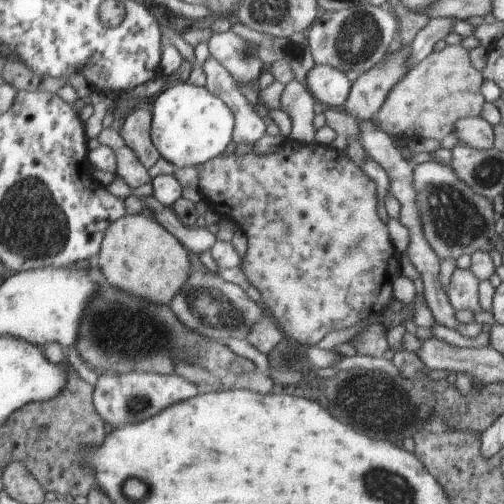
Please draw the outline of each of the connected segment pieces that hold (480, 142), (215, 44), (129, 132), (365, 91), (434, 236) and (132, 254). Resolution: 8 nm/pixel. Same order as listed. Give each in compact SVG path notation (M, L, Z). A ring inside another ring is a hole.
M466 117L456 123L453 134L460 138L460 143L467 144L475 149L491 149L495 132L493 126L482 117Z
M232 30L214 33L207 41L209 54L232 75L238 83L256 84L262 74L257 46Z
M136 109L126 116L120 128L120 136L139 157L147 169L152 168L161 157L151 139L151 112Z
M403 46L399 51L387 53L382 63L359 75L356 81L351 83L342 108L360 122L372 120L392 87L396 86L410 70L406 64L408 50L410 47Z
M435 160L413 166L413 185L422 230L430 248L440 261L460 258L462 254L472 256L476 251L489 253L499 241L495 230L496 213L492 202L476 194L460 180L450 165Z
M143 212L126 214L109 226L94 263L112 286L118 286L118 290L136 294L138 298L157 305L168 306L184 288L192 270L184 246L154 218L145 217Z

